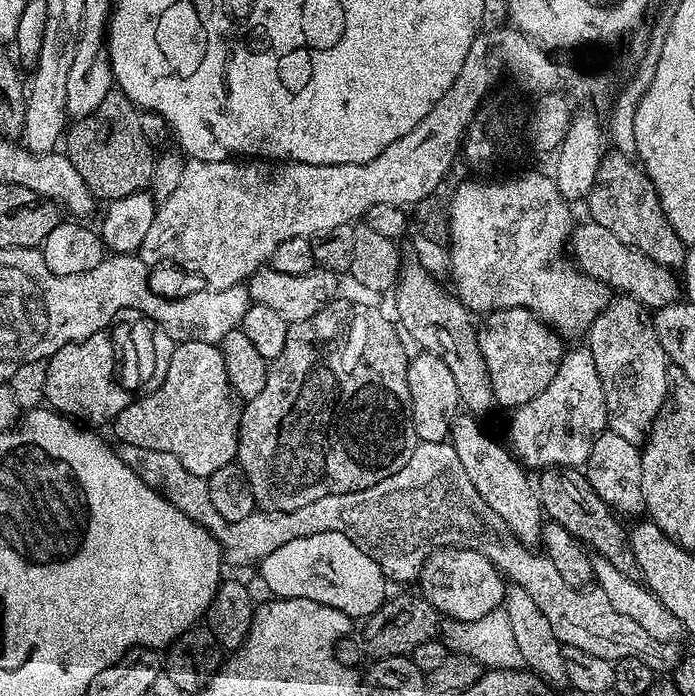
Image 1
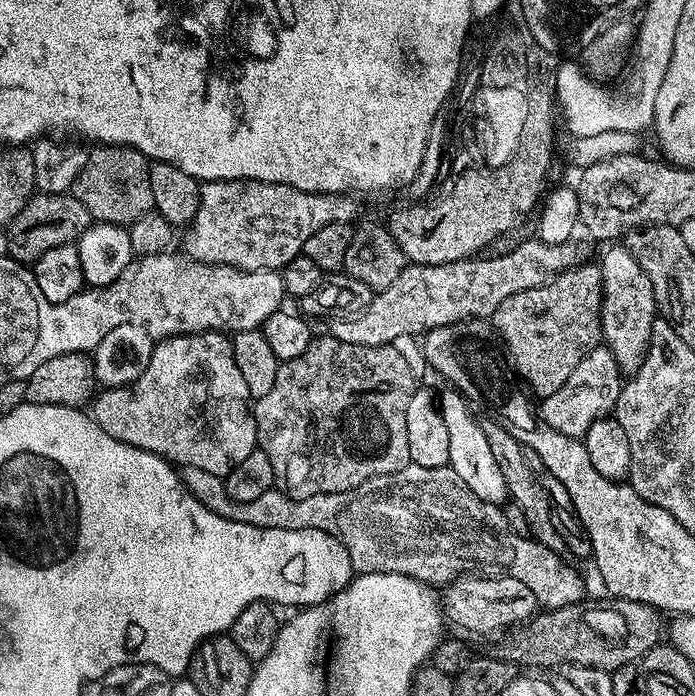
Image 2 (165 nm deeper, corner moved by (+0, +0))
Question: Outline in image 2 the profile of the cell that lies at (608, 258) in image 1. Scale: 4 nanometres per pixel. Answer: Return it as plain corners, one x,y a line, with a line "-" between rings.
539,238
524,240
517,248
492,256
489,260
471,258
444,265
420,265
409,263
390,282
373,295
370,306
359,316
336,318
331,321
330,335
342,342
358,346
395,345
399,336
416,336
429,328
444,326
458,320
491,318
510,298
522,290
537,288
553,280
559,272
575,268
585,259
584,252
576,242
567,244
544,244

